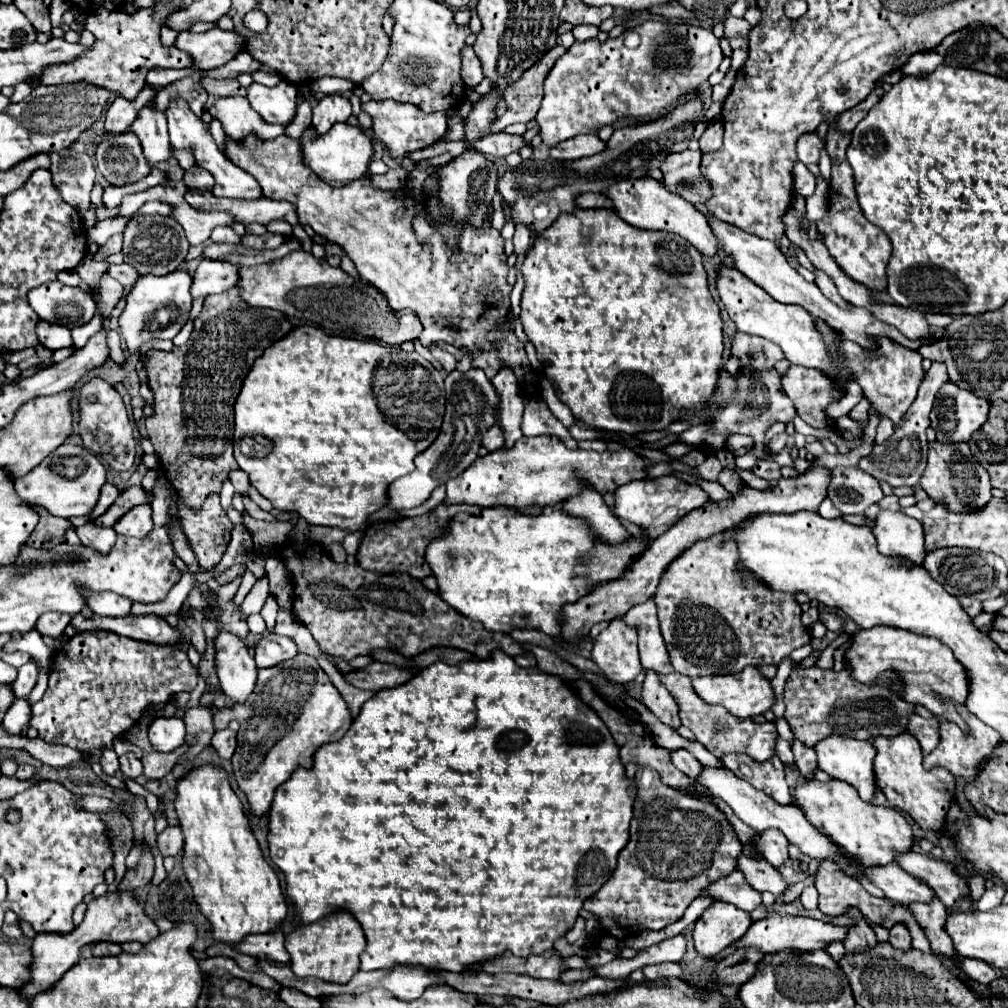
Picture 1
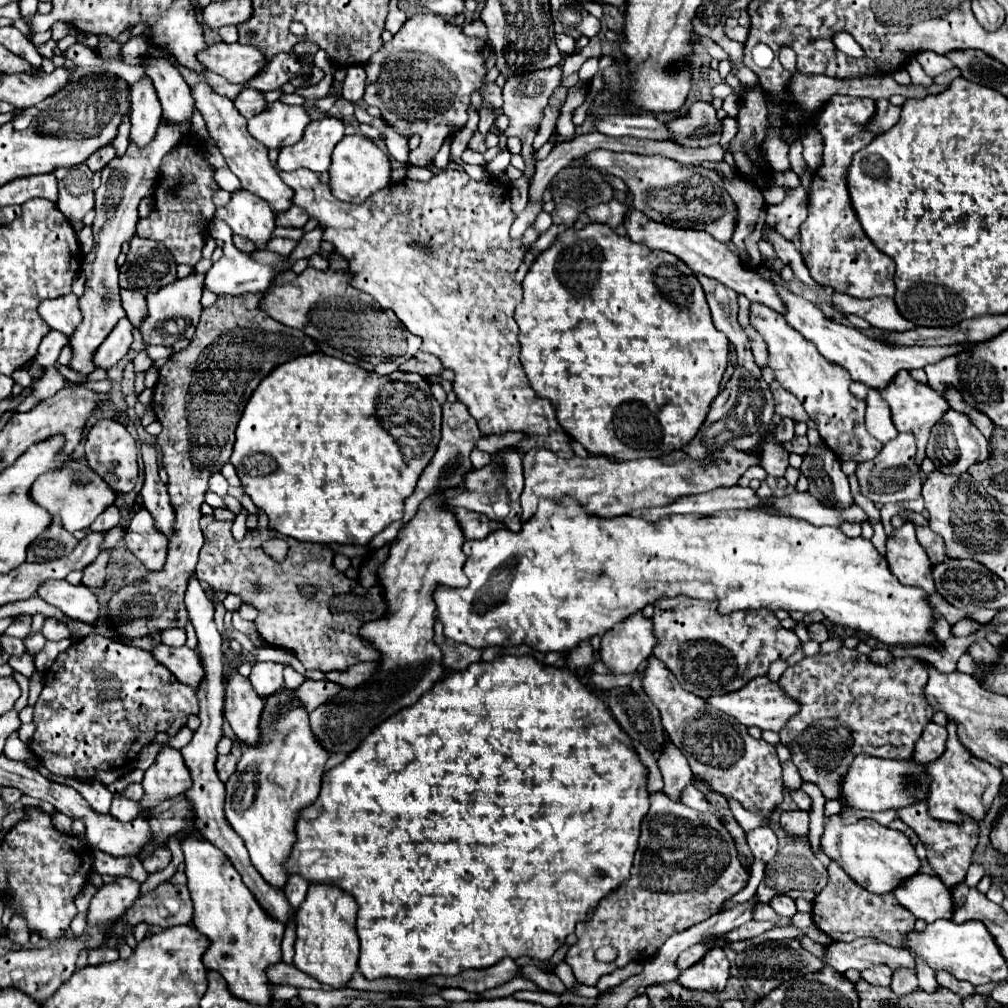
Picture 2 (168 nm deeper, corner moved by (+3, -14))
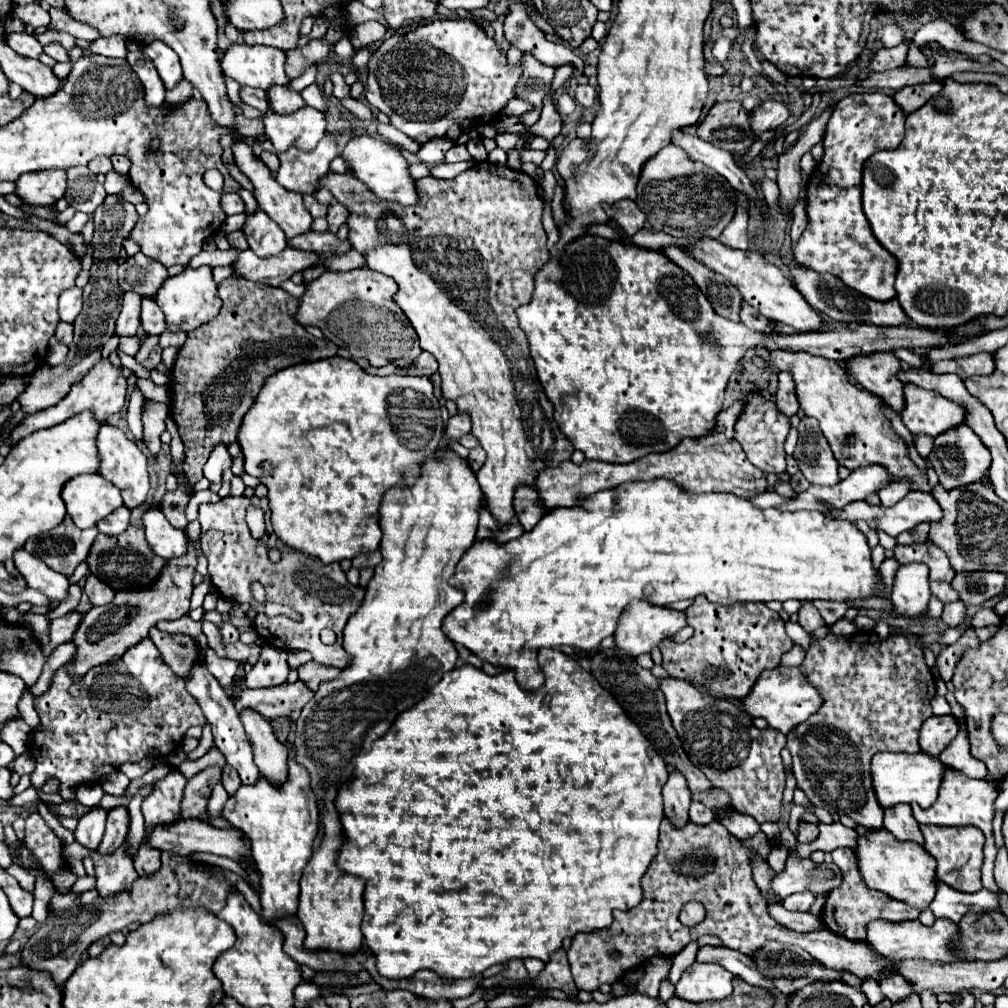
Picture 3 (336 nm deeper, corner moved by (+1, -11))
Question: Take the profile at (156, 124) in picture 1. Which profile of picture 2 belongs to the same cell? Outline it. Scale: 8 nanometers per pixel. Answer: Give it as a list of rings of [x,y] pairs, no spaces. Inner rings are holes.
[[[143,75],[137,83],[131,85],[131,133],[129,141],[137,143],[139,147],[145,147],[161,119],[161,103],[157,99],[157,93],[153,91],[153,83],[147,75]]]

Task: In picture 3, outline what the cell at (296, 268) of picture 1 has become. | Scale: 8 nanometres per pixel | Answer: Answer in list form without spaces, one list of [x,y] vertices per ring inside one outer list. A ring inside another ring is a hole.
[[[365,266],[349,272],[327,270],[319,278],[305,282],[305,292],[299,298],[299,312],[295,312],[295,320],[303,326],[321,328],[325,338],[339,348],[349,350],[355,360],[367,358],[371,366],[395,364],[399,368],[407,368],[421,354],[421,348],[411,322],[391,300],[395,292],[395,280]]]

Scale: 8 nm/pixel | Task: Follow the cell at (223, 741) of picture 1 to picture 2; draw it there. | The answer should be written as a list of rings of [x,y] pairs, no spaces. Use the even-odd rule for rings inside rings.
[[[231,753],[231,755],[221,755],[217,757],[217,773],[219,773],[219,779],[225,783],[237,769],[237,757]]]

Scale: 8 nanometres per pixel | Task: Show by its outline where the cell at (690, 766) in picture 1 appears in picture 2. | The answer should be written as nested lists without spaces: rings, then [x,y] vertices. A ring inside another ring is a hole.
[[[693,785],[687,787],[685,795],[681,797],[681,803],[687,805],[687,807],[691,807],[691,809],[695,809],[695,811],[699,811],[699,813],[705,813],[709,809],[709,803],[705,803],[703,795]]]

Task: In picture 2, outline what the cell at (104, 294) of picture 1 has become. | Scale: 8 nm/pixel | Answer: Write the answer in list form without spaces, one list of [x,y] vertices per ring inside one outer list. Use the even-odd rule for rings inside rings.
[[[161,119],[161,135],[153,139],[147,147],[139,147],[137,143],[129,143],[127,153],[123,157],[115,157],[105,171],[101,171],[101,187],[95,191],[95,221],[91,225],[93,229],[93,251],[87,253],[83,261],[83,273],[87,277],[85,281],[85,293],[79,297],[79,309],[83,313],[81,325],[71,335],[71,363],[69,369],[89,375],[95,371],[93,355],[97,347],[105,341],[109,331],[117,325],[117,319],[125,317],[125,311],[121,307],[119,297],[119,269],[117,269],[117,257],[121,253],[121,245],[135,235],[135,225],[139,221],[137,217],[137,205],[145,197],[145,193],[153,193],[157,183],[157,171],[161,165],[161,159],[165,153],[179,143],[185,129],[189,131],[189,125],[175,125],[167,119]]]

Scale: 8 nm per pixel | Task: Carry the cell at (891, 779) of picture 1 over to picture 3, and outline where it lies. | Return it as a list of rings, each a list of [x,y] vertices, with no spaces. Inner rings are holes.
[[[919,826],[925,838],[925,850],[937,860],[937,880],[961,892],[981,890],[981,864],[985,836],[975,826],[947,828],[947,826]]]

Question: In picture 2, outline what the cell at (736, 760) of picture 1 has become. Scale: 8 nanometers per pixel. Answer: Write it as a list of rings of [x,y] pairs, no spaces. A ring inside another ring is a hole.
[[[779,811],[781,827],[789,837],[807,837],[809,833],[809,815],[803,811]]]

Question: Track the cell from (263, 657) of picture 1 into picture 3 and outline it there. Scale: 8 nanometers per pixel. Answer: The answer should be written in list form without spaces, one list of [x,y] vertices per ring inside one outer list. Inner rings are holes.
[[[265,644],[257,664],[253,664],[251,672],[245,676],[245,686],[247,688],[269,688],[269,686],[285,684],[289,670],[291,668],[287,664],[287,652]]]

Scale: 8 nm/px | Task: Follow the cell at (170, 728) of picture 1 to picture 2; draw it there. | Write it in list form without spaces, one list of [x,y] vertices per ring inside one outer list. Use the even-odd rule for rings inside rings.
[[[165,747],[157,761],[145,771],[143,779],[143,799],[139,801],[141,809],[151,811],[163,801],[183,795],[191,787],[189,771],[177,749]]]

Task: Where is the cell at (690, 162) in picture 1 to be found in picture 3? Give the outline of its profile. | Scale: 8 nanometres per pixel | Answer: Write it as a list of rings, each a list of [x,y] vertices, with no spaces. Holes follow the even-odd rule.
[[[669,144],[659,150],[653,160],[643,164],[635,202],[645,212],[649,230],[683,240],[701,240],[705,236],[719,238],[719,232],[723,232],[735,216],[735,200],[735,190],[723,176],[713,168],[691,160],[685,150]]]

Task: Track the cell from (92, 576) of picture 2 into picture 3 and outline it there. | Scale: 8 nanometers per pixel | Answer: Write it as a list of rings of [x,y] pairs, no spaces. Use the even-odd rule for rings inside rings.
[[[87,574],[83,590],[87,592],[93,606],[109,604],[113,600],[113,594],[115,594],[115,590],[111,586],[107,586],[99,576],[91,576],[91,574]]]

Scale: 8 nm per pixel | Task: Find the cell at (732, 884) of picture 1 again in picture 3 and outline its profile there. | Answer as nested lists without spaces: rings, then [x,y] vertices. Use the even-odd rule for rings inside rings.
[[[771,904],[769,906],[769,914],[779,924],[783,924],[785,928],[795,930],[795,932],[809,932],[809,930],[815,930],[815,928],[823,926],[817,916],[813,916],[813,914],[801,914],[801,912],[787,912],[781,904]]]

